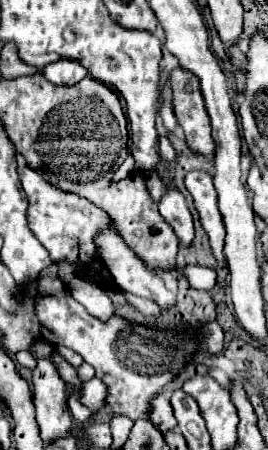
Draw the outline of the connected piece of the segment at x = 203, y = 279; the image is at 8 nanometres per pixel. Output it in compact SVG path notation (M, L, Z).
M184 266L182 272L188 276L190 284L198 290L212 290L216 286L216 272L202 266Z

